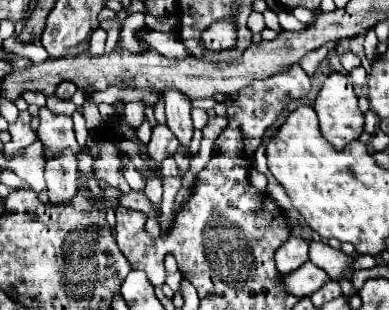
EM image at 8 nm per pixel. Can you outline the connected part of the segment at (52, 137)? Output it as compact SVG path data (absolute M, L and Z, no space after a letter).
M43 106L39 111L39 119L40 125L36 135L44 147L46 159L54 159L56 155L60 155L60 151L64 151L68 147L72 147L74 154L78 155L80 146L76 143L70 117L54 115L46 106Z

